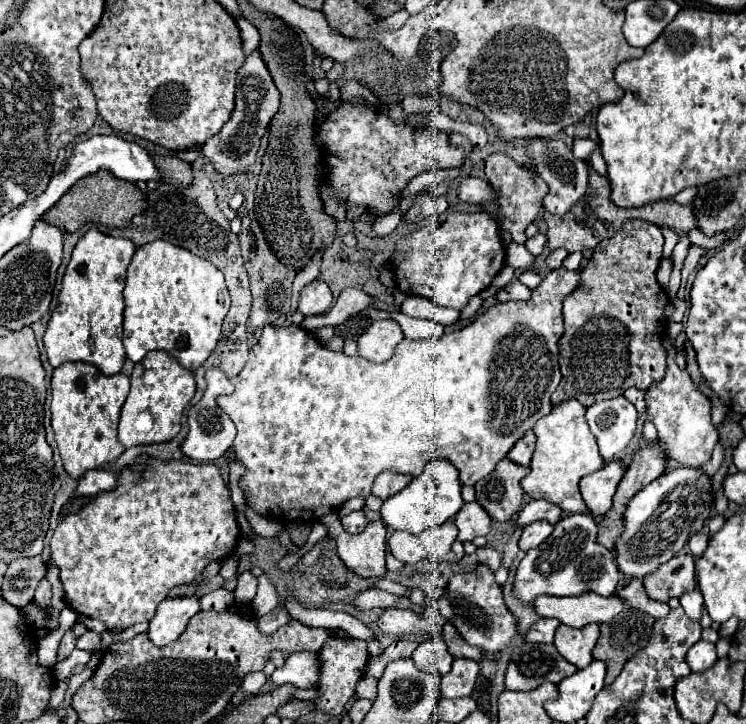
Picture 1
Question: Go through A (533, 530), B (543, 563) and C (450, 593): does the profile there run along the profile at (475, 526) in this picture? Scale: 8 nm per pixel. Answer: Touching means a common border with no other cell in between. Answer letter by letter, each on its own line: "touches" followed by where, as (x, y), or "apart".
A: apart
B: apart
C: apart

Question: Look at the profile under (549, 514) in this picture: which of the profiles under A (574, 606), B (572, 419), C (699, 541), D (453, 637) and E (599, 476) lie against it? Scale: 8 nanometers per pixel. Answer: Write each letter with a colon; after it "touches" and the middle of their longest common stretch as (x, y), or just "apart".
A: apart
B: touches (550, 502)
C: apart
D: apart
E: apart

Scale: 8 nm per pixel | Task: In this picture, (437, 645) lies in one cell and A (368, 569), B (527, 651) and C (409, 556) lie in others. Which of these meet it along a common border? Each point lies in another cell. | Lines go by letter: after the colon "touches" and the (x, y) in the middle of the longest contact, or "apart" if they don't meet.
A: apart
B: apart
C: apart

